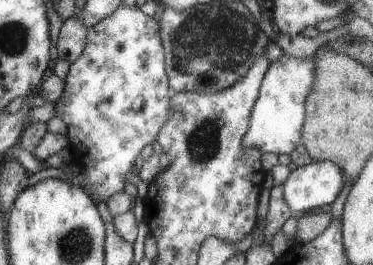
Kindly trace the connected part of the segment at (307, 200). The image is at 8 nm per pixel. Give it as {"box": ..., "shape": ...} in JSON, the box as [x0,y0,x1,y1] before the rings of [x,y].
{"box":[283,161,344,215],"shape":[[[332,161],[311,162],[290,171],[283,184],[283,199],[293,215],[329,205],[344,184],[343,173]]]}

